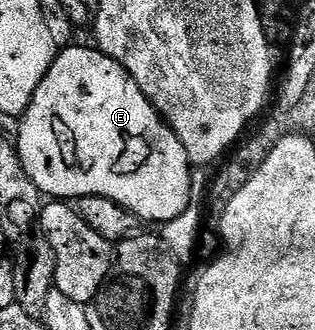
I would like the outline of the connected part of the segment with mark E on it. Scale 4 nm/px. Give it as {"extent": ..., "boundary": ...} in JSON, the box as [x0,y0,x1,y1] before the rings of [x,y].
{"extent":[16,43,192,223],"boundary":[[[74,43],[63,48],[55,56],[54,62],[52,62],[49,71],[46,72],[40,83],[40,87],[36,87],[36,91],[30,100],[30,106],[27,107],[26,112],[22,114],[17,122],[17,125],[19,125],[16,144],[20,159],[24,163],[24,171],[28,171],[32,183],[36,183],[38,190],[47,198],[67,197],[67,199],[73,199],[84,195],[104,195],[104,199],[112,199],[116,203],[120,203],[120,207],[124,207],[143,222],[158,221],[157,223],[165,223],[176,219],[176,215],[180,215],[192,203],[190,196],[192,166],[184,147],[180,143],[180,139],[176,139],[176,135],[166,126],[161,115],[152,107],[152,103],[148,103],[144,91],[140,91],[140,87],[136,87],[136,83],[128,75],[128,71],[124,71],[124,67],[120,62],[104,55],[102,50],[97,47],[85,49],[84,46],[78,44]]]}

